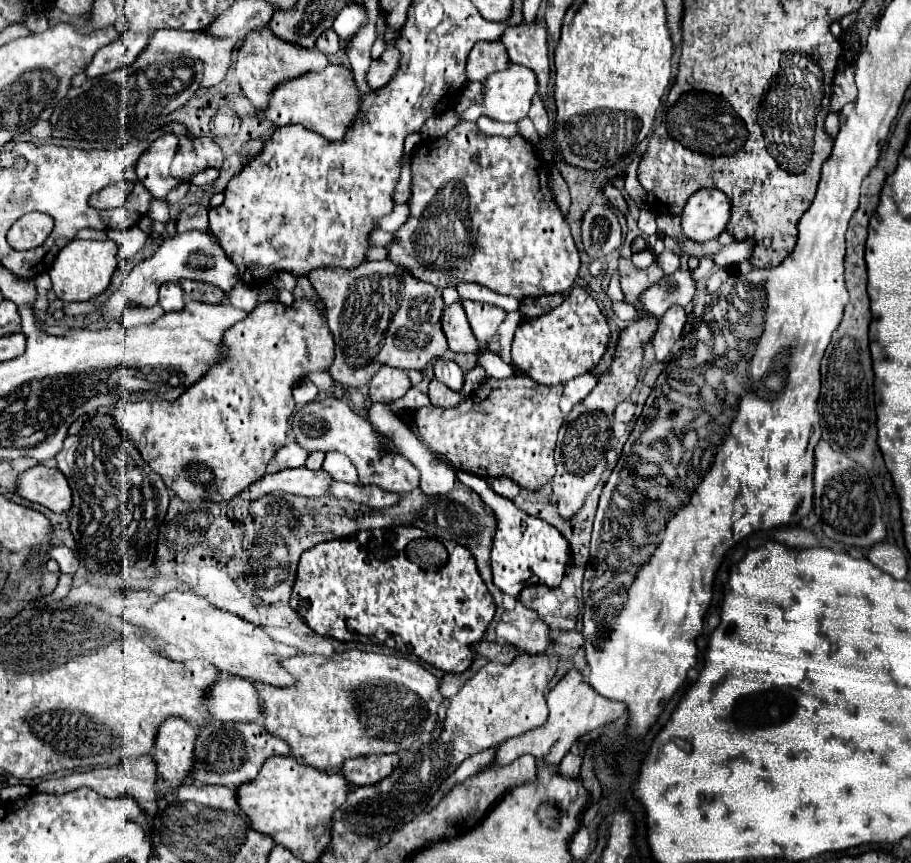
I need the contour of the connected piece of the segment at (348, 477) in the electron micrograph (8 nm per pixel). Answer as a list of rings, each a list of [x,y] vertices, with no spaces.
[[[327,452],[325,454],[323,470],[329,472],[337,482],[349,482],[349,484],[357,482],[357,470],[353,468],[349,459],[339,452]]]

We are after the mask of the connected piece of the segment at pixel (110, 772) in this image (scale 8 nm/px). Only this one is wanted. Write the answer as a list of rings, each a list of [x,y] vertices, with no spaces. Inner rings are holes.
[[[141,756],[139,760],[129,760],[123,762],[121,766],[111,766],[111,768],[95,768],[89,772],[73,772],[61,778],[51,778],[51,780],[43,780],[37,786],[37,792],[45,792],[45,794],[67,794],[71,790],[77,788],[91,788],[97,794],[105,796],[105,798],[121,798],[125,794],[133,796],[137,800],[137,804],[143,810],[149,810],[152,818],[155,817],[155,810],[157,810],[157,790],[155,790],[155,778],[157,778],[157,770],[155,770],[155,762],[151,756]]]

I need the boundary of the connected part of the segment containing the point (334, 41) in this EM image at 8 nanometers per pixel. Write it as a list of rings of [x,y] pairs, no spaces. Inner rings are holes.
[[[327,30],[325,34],[321,34],[321,38],[317,38],[317,48],[323,54],[335,54],[339,52],[339,38],[333,30]]]

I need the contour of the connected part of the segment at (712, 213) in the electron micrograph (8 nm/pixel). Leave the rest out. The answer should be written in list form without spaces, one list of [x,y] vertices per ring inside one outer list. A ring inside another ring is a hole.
[[[701,188],[689,196],[681,214],[681,226],[691,240],[715,240],[725,230],[729,216],[731,202],[727,194],[715,188]]]

